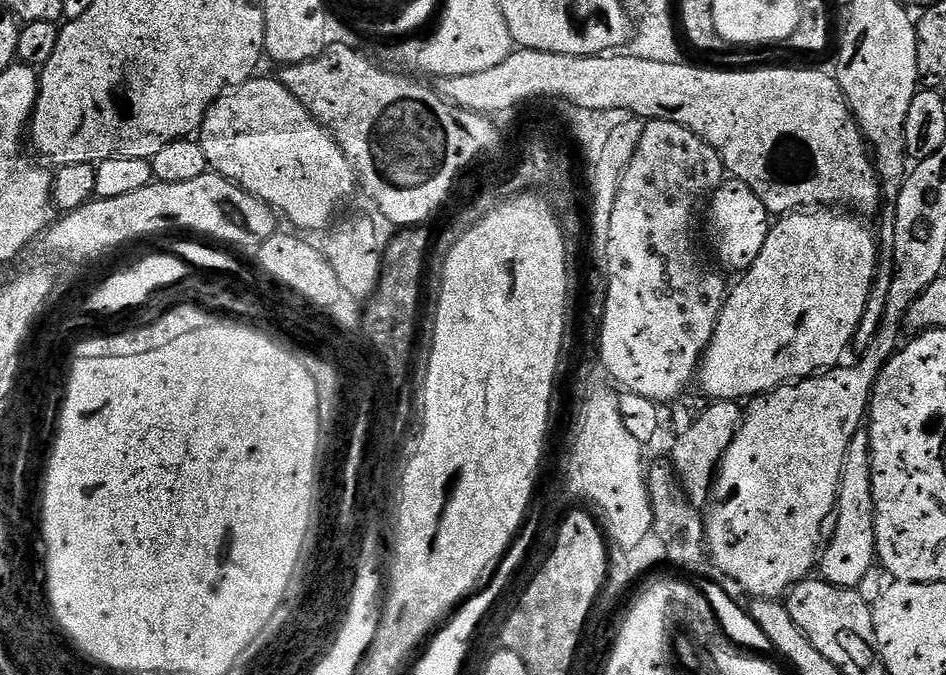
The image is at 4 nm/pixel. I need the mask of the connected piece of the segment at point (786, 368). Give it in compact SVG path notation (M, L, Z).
M797 210L791 214L785 214L775 221L768 229L766 246L762 246L762 254L754 258L754 262L743 273L744 276L735 285L731 285L730 291L724 301L724 308L720 311L720 317L716 323L716 329L712 335L712 341L708 343L708 349L704 352L703 361L698 369L698 384L704 387L704 392L713 401L734 400L747 401L753 396L761 396L764 392L772 392L775 388L781 388L783 384L790 384L803 380L805 376L814 376L827 372L841 363L844 351L848 343L856 336L860 323L864 320L864 311L868 308L868 299L872 296L872 283L876 280L876 263L880 260L880 248L868 229L867 219L853 214L848 210Z

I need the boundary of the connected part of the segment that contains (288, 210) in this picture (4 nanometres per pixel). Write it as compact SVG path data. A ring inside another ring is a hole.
M260 79L247 80L240 87L219 96L208 107L198 133L202 150L206 150L208 167L267 202L283 219L285 216L293 224L293 229L323 233L337 219L336 211L343 206L344 200L351 198L352 191L357 191L356 170L332 133L304 109L290 90L280 85L279 79Z

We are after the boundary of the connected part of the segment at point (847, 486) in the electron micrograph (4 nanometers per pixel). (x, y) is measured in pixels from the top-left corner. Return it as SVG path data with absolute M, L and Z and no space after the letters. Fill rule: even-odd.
M861 430L854 434L846 450L840 479L840 497L836 499L834 523L831 525L830 535L827 537L818 565L818 572L823 580L843 588L859 589L861 587L862 578L866 577L878 560L874 530L875 517L870 438L867 431Z

